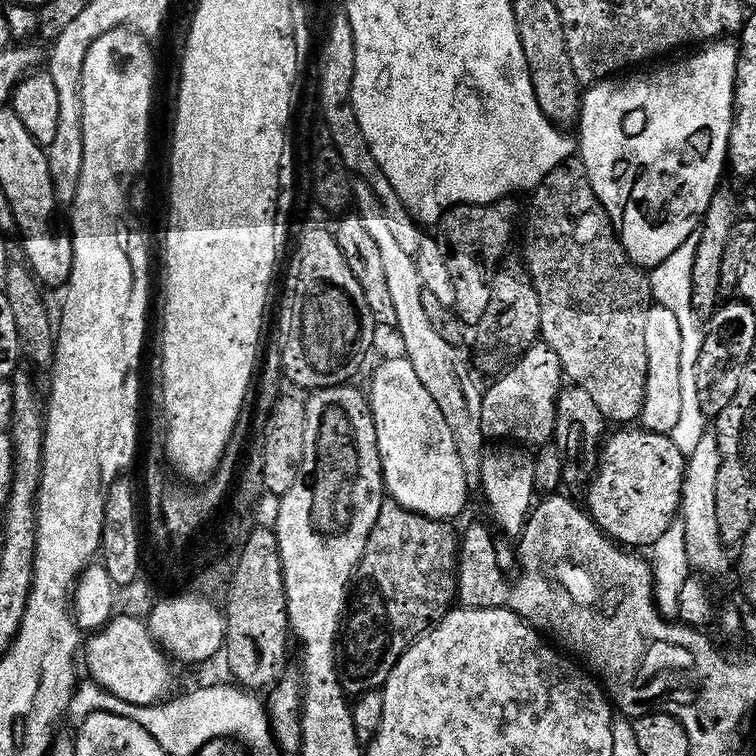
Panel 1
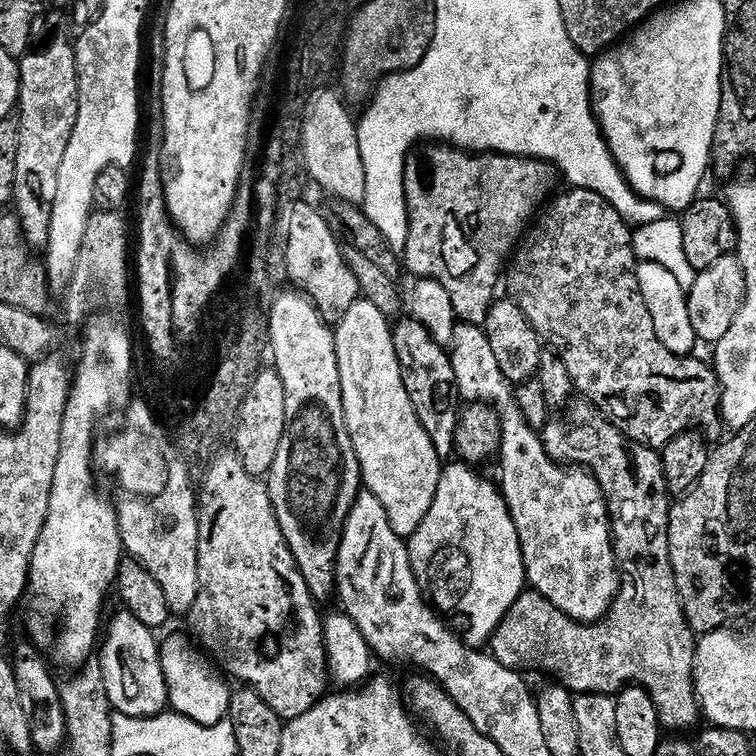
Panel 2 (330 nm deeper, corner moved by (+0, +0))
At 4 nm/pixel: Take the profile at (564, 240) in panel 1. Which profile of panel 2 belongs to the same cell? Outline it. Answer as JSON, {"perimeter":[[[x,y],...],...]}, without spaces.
{"perimeter":[[[585,188],[567,191],[561,191],[543,209],[544,217],[542,212],[511,257],[506,272],[506,288],[508,284],[511,299],[526,314],[541,341],[549,340],[562,362],[566,362],[573,389],[634,442],[660,450],[671,445],[674,437],[700,426],[696,424],[721,423],[721,386],[715,367],[709,361],[707,364],[696,360],[695,355],[679,356],[658,342],[654,321],[650,319],[650,310],[646,310],[646,298],[642,298],[636,277],[638,259],[632,248],[633,229],[606,198]]]}

